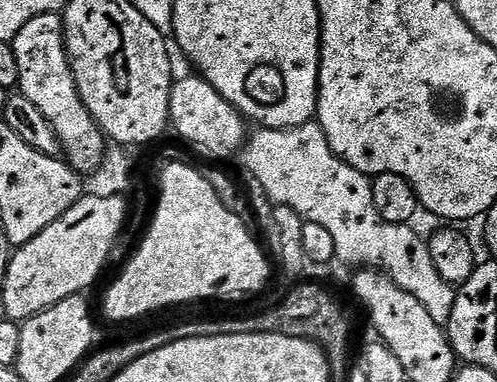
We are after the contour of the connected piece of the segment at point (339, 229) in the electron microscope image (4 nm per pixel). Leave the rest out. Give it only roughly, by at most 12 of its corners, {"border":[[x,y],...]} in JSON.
{"border":[[319,122],[257,130],[238,159],[447,328],[457,288],[415,226],[382,221],[372,179]]}

